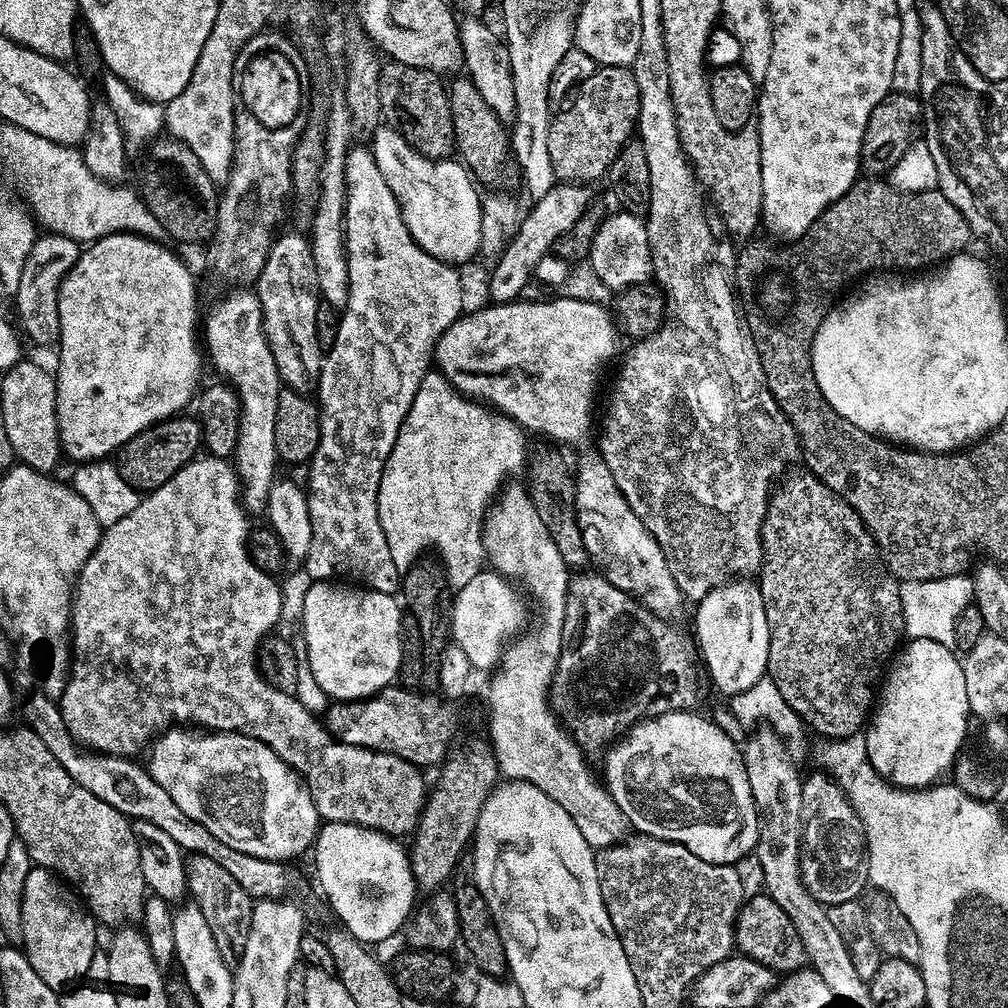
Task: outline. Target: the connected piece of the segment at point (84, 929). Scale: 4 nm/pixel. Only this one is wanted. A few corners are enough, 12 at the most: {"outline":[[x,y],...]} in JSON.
{"outline":[[33,867],[23,894],[26,962],[57,992],[100,950],[73,891]]}

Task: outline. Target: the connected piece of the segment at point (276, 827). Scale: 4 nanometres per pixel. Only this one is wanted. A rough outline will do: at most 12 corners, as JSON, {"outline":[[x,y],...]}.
{"outline":[[174,729],[146,767],[223,845],[285,863],[312,793],[240,733]]}

